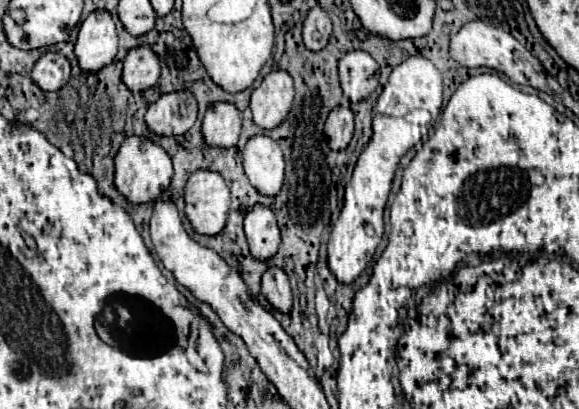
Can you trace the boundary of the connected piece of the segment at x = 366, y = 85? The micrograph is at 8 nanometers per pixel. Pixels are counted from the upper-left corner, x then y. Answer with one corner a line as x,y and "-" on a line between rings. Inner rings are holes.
364,50
348,52
340,64
340,86
344,96
356,104
368,98
378,86
378,64

